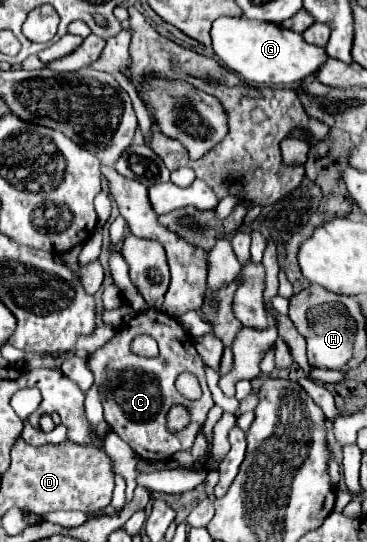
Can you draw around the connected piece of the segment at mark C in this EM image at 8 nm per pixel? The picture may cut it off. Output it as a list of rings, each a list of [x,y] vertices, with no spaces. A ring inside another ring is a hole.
[[[150,308],[136,314],[112,336],[110,342],[106,342],[88,358],[88,368],[94,374],[94,384],[100,388],[102,394],[104,420],[142,460],[168,460],[170,456],[174,456],[174,452],[190,450],[198,428],[206,420],[210,406],[214,406],[204,378],[204,362],[190,342],[190,334],[178,324],[176,318],[160,310],[154,312]],[[138,334],[148,334],[158,342],[158,358],[138,358],[130,352],[130,342]],[[180,372],[192,372],[198,376],[202,386],[200,400],[186,400],[182,394],[176,392],[174,380]],[[176,404],[182,404],[188,410],[190,424],[180,432],[170,432],[166,428],[166,416],[168,410]]]

